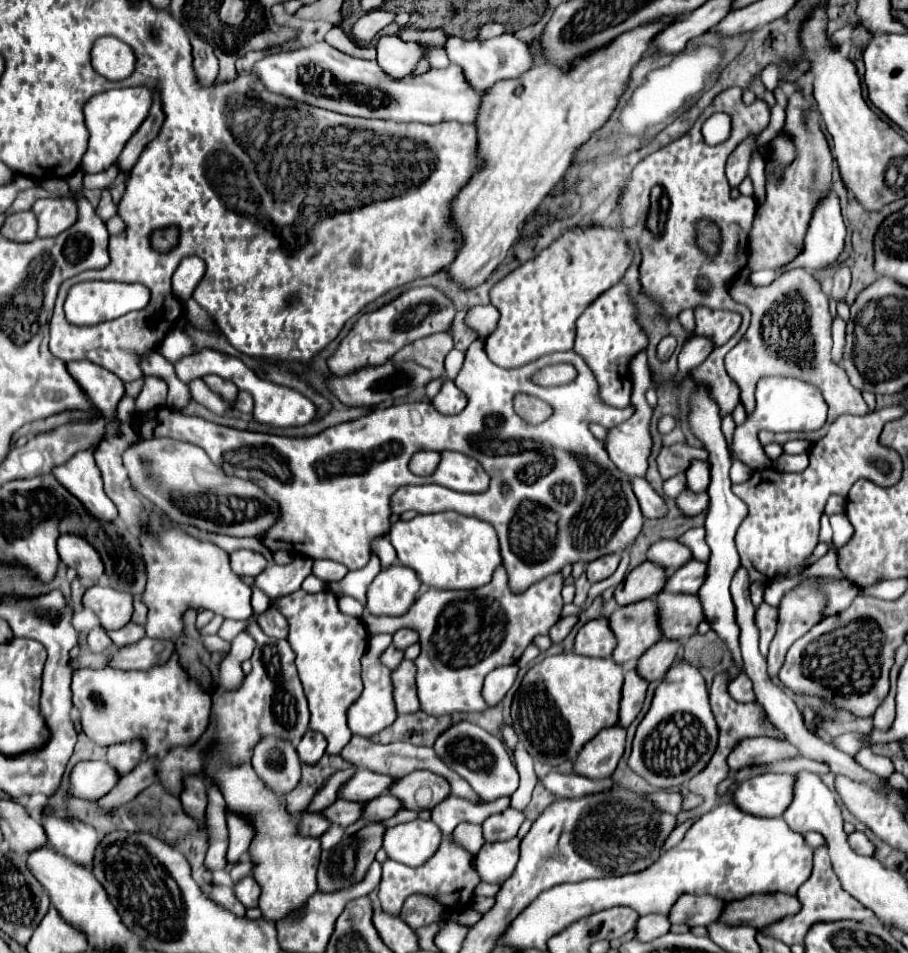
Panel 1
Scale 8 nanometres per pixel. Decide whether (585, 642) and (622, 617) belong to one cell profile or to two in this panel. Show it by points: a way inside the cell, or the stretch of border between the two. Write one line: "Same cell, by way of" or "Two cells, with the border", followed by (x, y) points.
Two cells, with the border (608, 618), (610, 620), (611, 630), (615, 633), (617, 639), (617, 647), (615, 648), (612, 657)

